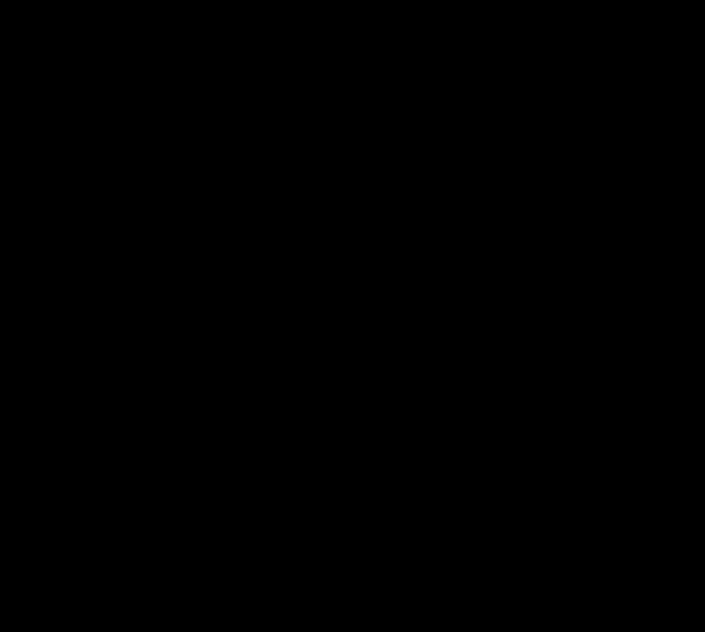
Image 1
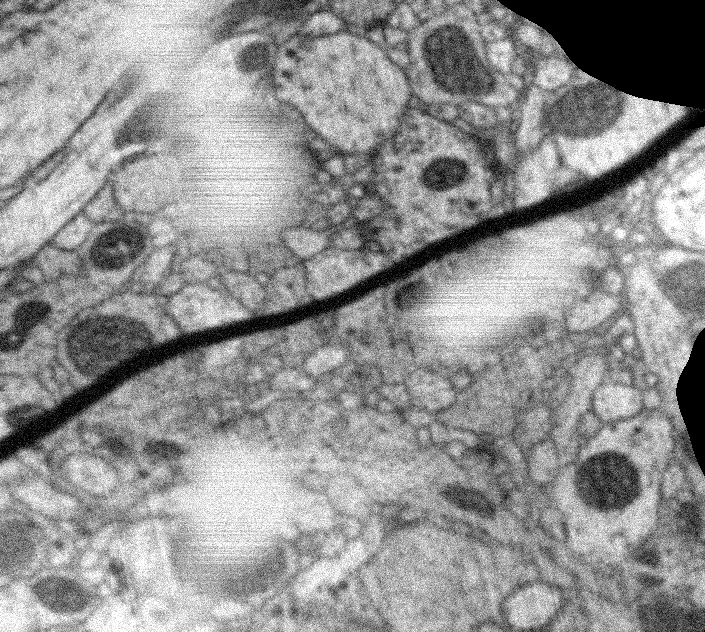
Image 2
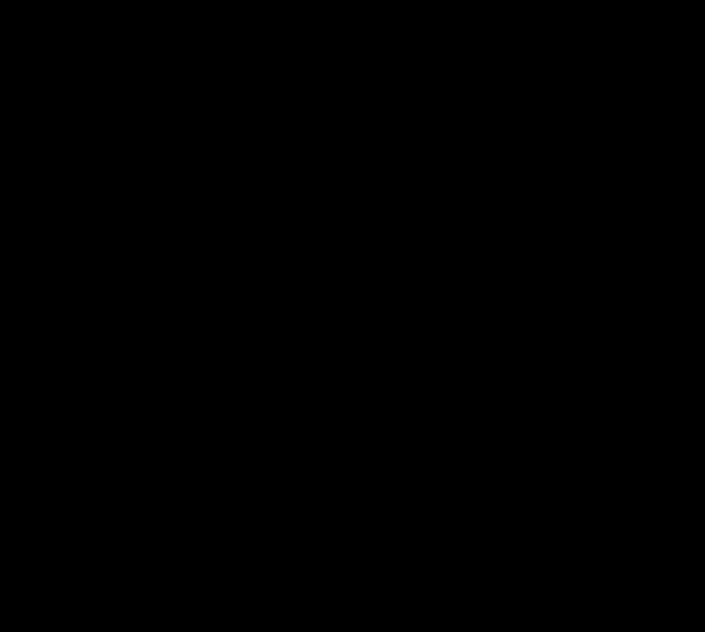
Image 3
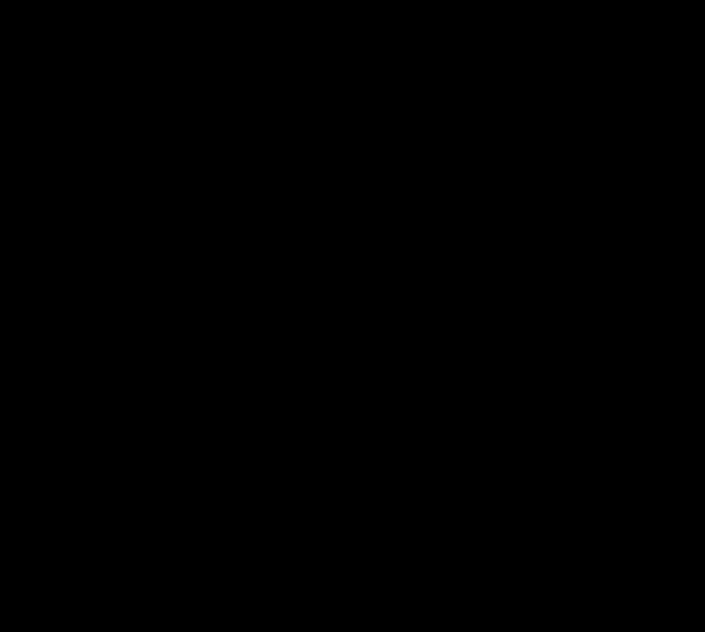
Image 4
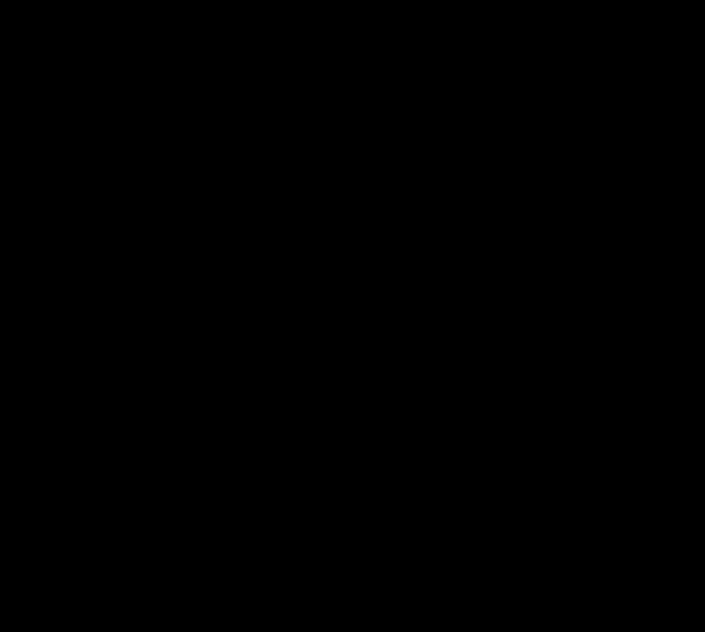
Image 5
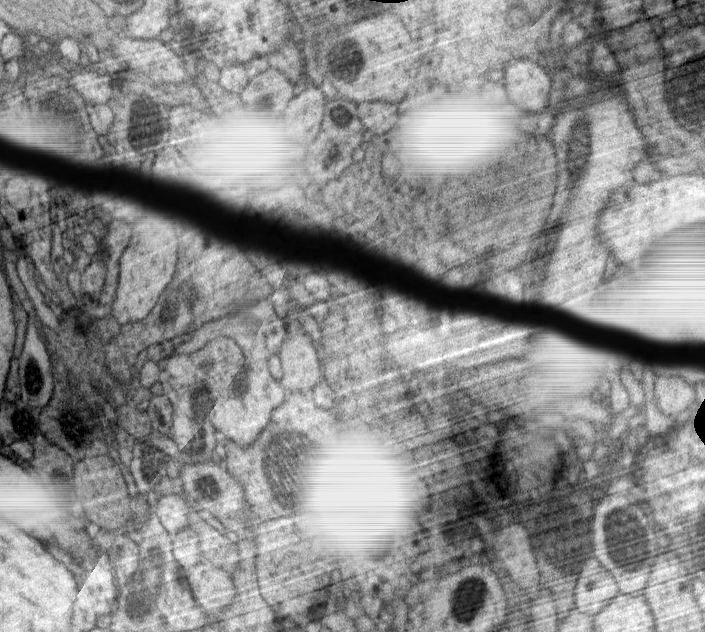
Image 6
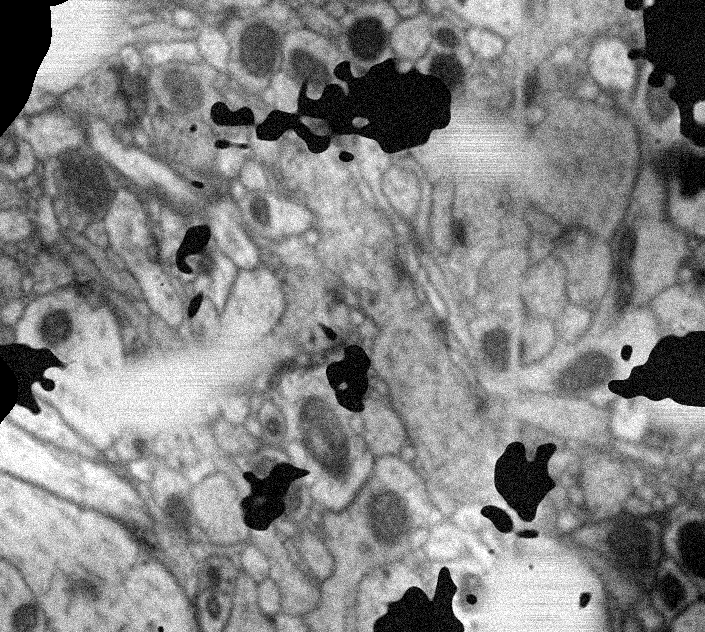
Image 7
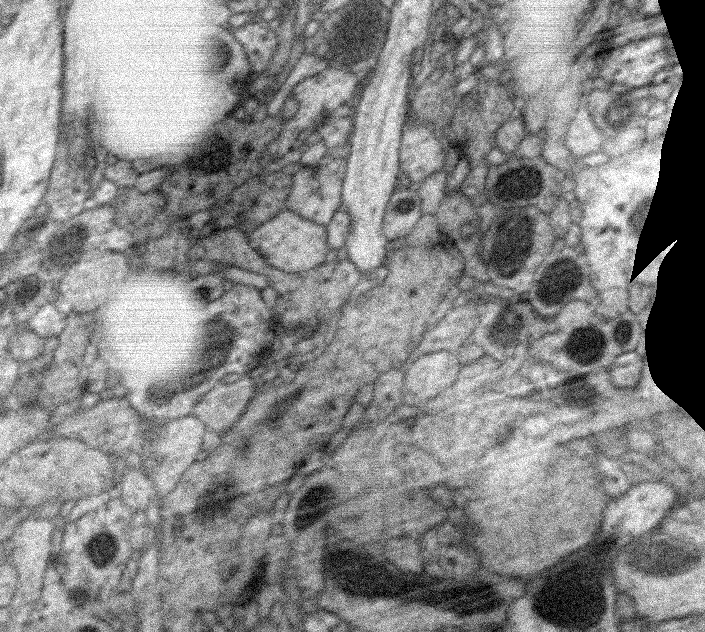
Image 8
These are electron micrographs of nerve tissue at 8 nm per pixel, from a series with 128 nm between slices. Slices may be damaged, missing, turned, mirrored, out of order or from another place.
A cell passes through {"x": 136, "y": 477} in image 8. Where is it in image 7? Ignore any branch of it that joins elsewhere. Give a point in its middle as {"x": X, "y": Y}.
{"x": 447, "y": 543}

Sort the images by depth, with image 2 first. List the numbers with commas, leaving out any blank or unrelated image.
2, 6, 7, 8

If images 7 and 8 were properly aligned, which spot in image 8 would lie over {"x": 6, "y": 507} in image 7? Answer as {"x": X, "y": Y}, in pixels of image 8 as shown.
{"x": 23, "y": 81}

